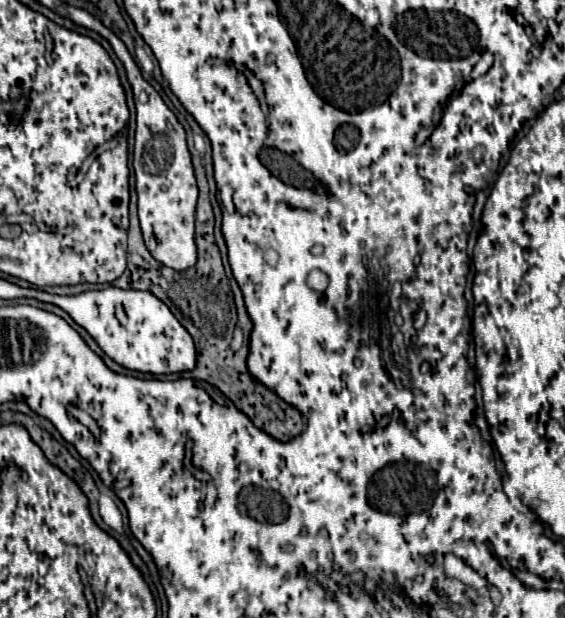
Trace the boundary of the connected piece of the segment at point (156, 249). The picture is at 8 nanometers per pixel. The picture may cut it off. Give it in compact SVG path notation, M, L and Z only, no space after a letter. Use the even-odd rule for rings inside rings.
M67 6L67 16L75 24L93 30L112 44L116 56L126 64L126 74L136 98L136 144L134 144L134 172L136 172L136 192L138 192L138 216L144 234L146 248L150 254L174 270L188 270L198 260L198 250L194 242L194 214L198 200L198 186L192 168L192 158L186 146L186 132L176 120L172 110L164 104L162 96L142 78L134 58L128 54L124 42L106 28L100 20L87 11ZM146 92L148 102L138 102L138 96Z

